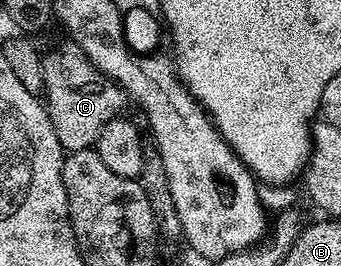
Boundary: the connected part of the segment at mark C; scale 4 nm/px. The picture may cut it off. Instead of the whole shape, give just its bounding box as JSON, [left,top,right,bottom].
[43,40,128,151]

